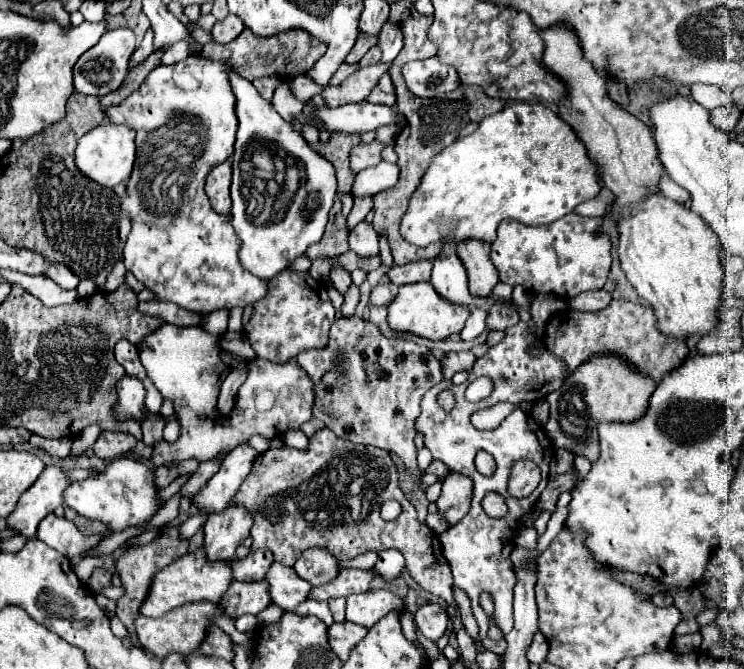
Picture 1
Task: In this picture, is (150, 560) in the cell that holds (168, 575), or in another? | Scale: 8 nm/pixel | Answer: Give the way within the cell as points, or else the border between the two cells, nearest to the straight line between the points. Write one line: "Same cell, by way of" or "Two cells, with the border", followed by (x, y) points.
Two cells, with the border (140, 615), (141, 604), (145, 601), (145, 596), (147, 596), (149, 586), (153, 581), (156, 571), (170, 564), (179, 556), (188, 554), (188, 552)

